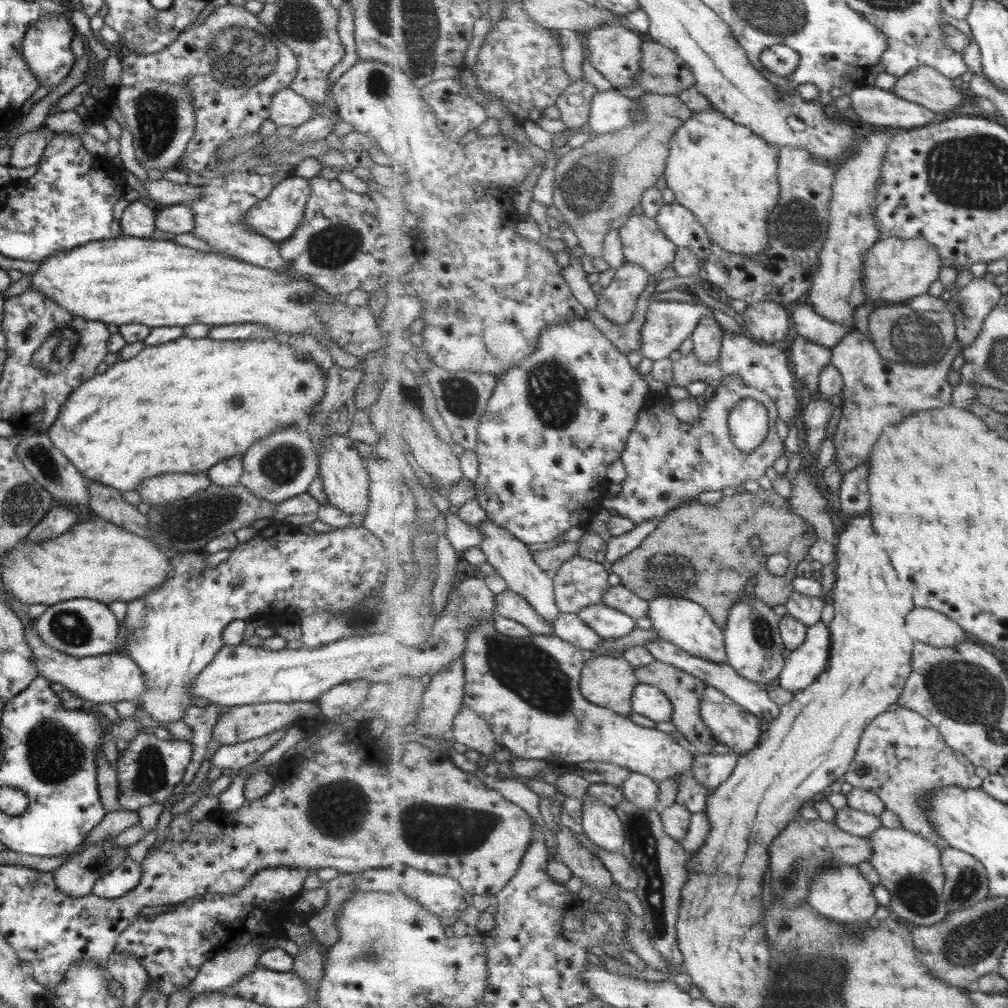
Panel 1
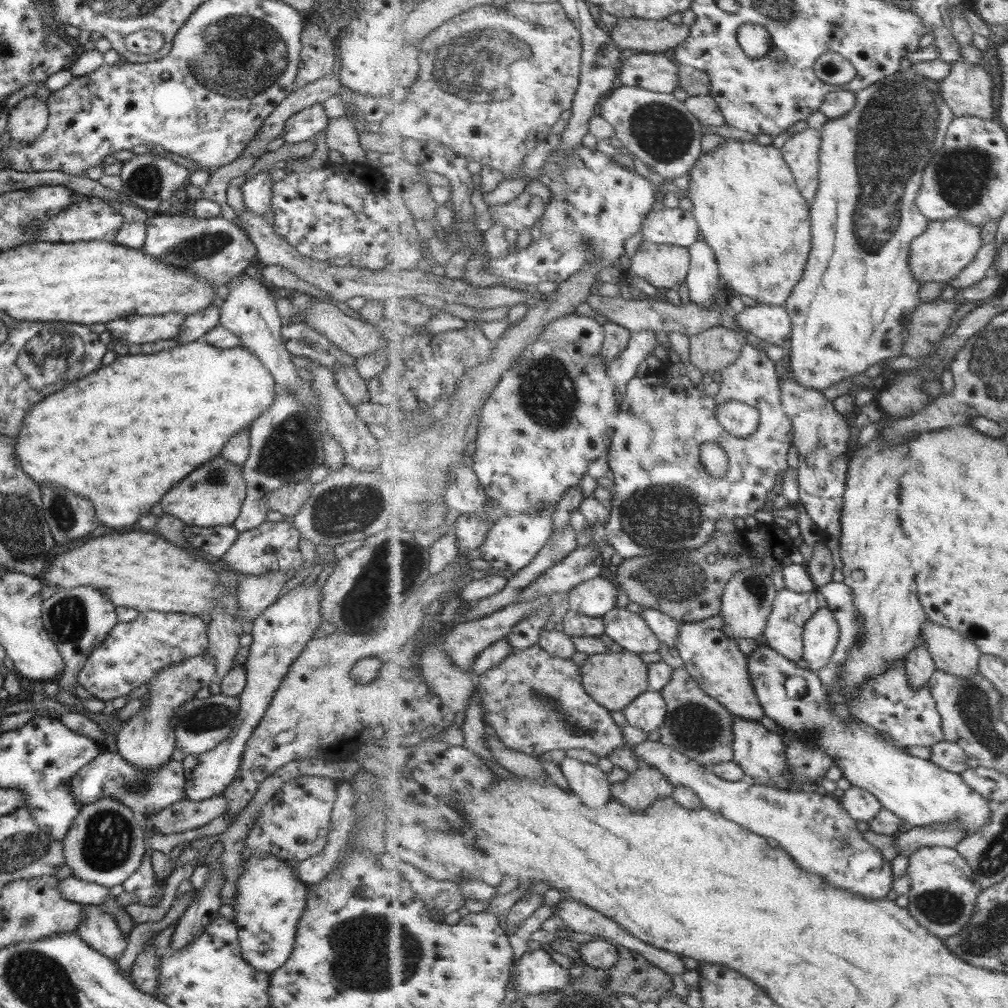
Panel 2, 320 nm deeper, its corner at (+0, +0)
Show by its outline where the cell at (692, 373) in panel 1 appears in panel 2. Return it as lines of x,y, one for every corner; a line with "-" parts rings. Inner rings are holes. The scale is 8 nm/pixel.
717,326
690,335
690,362
702,374
715,375
735,363
743,345
736,331

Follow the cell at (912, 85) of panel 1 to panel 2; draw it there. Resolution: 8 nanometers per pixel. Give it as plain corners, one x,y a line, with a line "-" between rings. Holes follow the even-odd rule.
967,61
951,62
949,76
940,82
945,102
952,107
957,117
975,116
993,118
993,78
985,70
985,64
973,64

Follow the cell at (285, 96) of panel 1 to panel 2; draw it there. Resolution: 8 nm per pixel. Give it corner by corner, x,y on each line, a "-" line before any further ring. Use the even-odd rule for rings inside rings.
315,103
287,118
279,136
284,144
312,142
313,136
326,128
328,120
321,103

